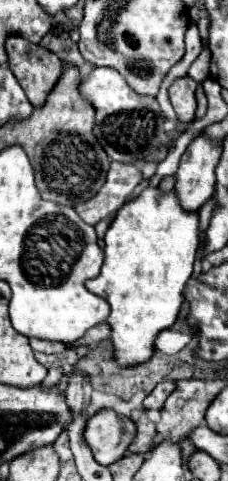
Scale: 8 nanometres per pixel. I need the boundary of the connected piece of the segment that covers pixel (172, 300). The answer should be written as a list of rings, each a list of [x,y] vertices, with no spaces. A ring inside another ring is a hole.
[[[146,187],[138,197],[126,201],[126,203],[116,211],[112,223],[108,225],[108,231],[106,231],[104,241],[106,241],[106,247],[104,247],[104,265],[102,265],[102,271],[100,271],[100,275],[98,275],[96,279],[86,281],[86,289],[92,291],[92,293],[96,293],[96,295],[100,295],[100,297],[104,297],[104,299],[110,303],[112,313],[110,313],[110,317],[108,317],[106,323],[112,327],[112,337],[110,337],[110,339],[112,339],[112,347],[114,347],[114,357],[116,357],[116,361],[118,361],[120,365],[136,365],[136,363],[148,361],[148,359],[152,357],[156,333],[160,333],[162,329],[168,329],[168,327],[176,321],[176,317],[178,317],[180,305],[182,305],[182,301],[184,301],[184,295],[182,295],[182,293],[184,293],[184,285],[186,285],[186,281],[188,281],[190,275],[192,275],[192,265],[194,265],[194,261],[196,261],[196,253],[198,253],[198,245],[200,245],[200,215],[198,215],[198,211],[186,211],[186,209],[180,205],[176,189],[164,193],[164,191],[160,191],[160,187]]]

